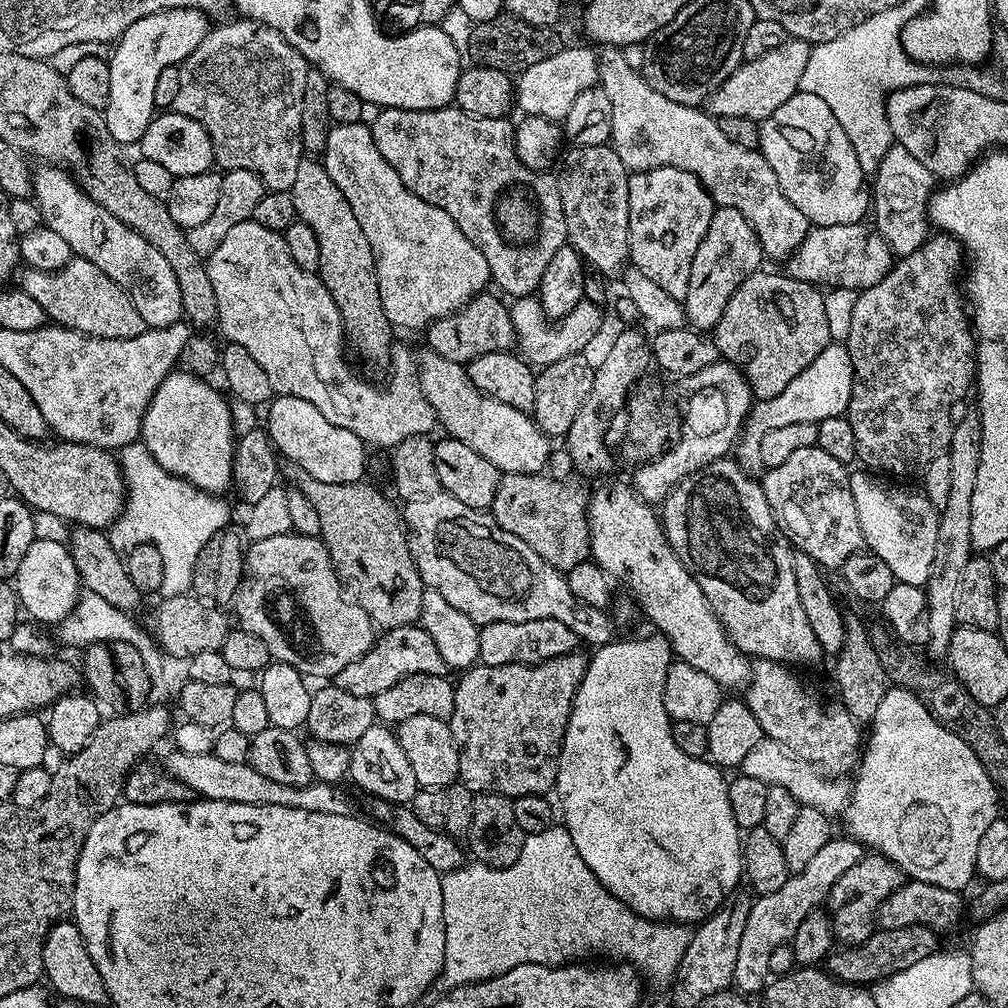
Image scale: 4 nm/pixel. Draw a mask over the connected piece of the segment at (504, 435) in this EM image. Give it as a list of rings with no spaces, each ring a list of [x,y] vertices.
[[[431,350],[419,353],[418,367],[420,370],[420,385],[426,402],[436,411],[439,427],[445,428],[447,435],[458,442],[466,442],[470,450],[478,450],[486,462],[494,462],[501,474],[513,472],[514,474],[540,474],[545,471],[548,464],[548,455],[552,452],[553,441],[545,436],[544,431],[537,426],[531,415],[522,410],[514,410],[514,406],[506,406],[506,402],[498,402],[498,398],[484,396],[474,382],[470,382],[468,370],[465,365],[450,362],[450,358],[442,358],[442,354],[434,354]]]

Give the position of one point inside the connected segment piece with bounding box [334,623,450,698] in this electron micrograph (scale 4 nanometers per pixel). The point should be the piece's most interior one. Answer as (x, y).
(396, 653)

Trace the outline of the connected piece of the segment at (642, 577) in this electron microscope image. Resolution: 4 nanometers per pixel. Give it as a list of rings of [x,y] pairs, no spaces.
[[[627,483],[624,484],[612,484],[591,493],[588,501],[591,559],[609,576],[621,576],[628,583],[631,599],[638,608],[640,603],[645,618],[667,640],[675,659],[686,661],[694,666],[694,670],[702,670],[702,674],[710,674],[721,689],[747,689],[749,657],[730,642],[714,610],[710,610],[710,602],[706,602],[702,586],[694,582],[684,563],[668,545],[657,509],[636,495]]]

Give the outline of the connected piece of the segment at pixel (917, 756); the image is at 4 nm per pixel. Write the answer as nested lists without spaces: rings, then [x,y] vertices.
[[[889,690],[886,698],[882,698],[882,703],[878,706],[878,711],[875,712],[874,718],[870,725],[870,731],[867,733],[866,743],[862,748],[862,755],[858,767],[855,769],[854,777],[850,784],[850,795],[848,798],[848,805],[845,806],[842,813],[842,821],[844,820],[843,831],[847,833],[851,839],[863,844],[865,849],[871,850],[873,853],[885,856],[890,862],[897,864],[904,872],[908,880],[917,880],[923,884],[930,886],[942,886],[951,892],[960,892],[964,887],[971,882],[972,876],[977,875],[976,859],[978,858],[978,842],[982,838],[983,832],[990,827],[990,822],[994,822],[1001,815],[1000,800],[1002,800],[1001,793],[997,791],[994,782],[987,776],[986,770],[983,769],[983,764],[978,760],[974,754],[974,750],[962,742],[957,734],[952,734],[950,730],[944,729],[942,726],[936,724],[934,718],[926,715],[924,709],[920,704],[912,702],[909,706],[908,712],[914,719],[923,721],[920,728],[924,732],[892,732],[896,728],[896,692]]]

